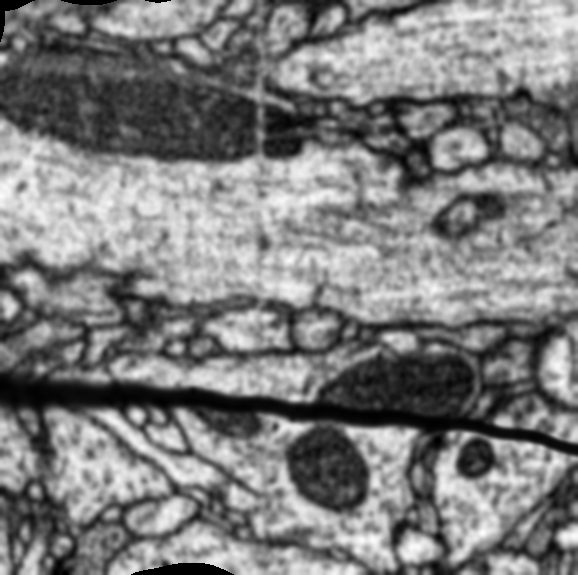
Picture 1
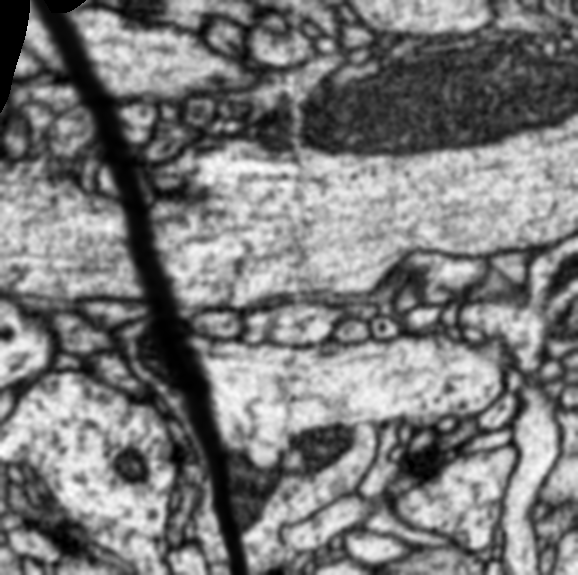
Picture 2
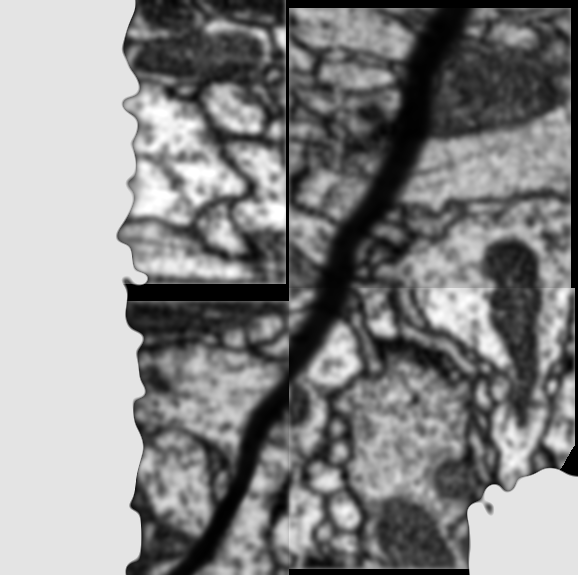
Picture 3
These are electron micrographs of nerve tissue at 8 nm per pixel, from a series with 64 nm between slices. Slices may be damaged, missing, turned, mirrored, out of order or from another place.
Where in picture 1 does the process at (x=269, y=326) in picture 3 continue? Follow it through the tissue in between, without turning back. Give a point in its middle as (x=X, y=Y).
(x=314, y=333)

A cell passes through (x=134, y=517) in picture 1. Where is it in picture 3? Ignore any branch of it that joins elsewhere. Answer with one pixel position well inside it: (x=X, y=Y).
(x=343, y=510)

